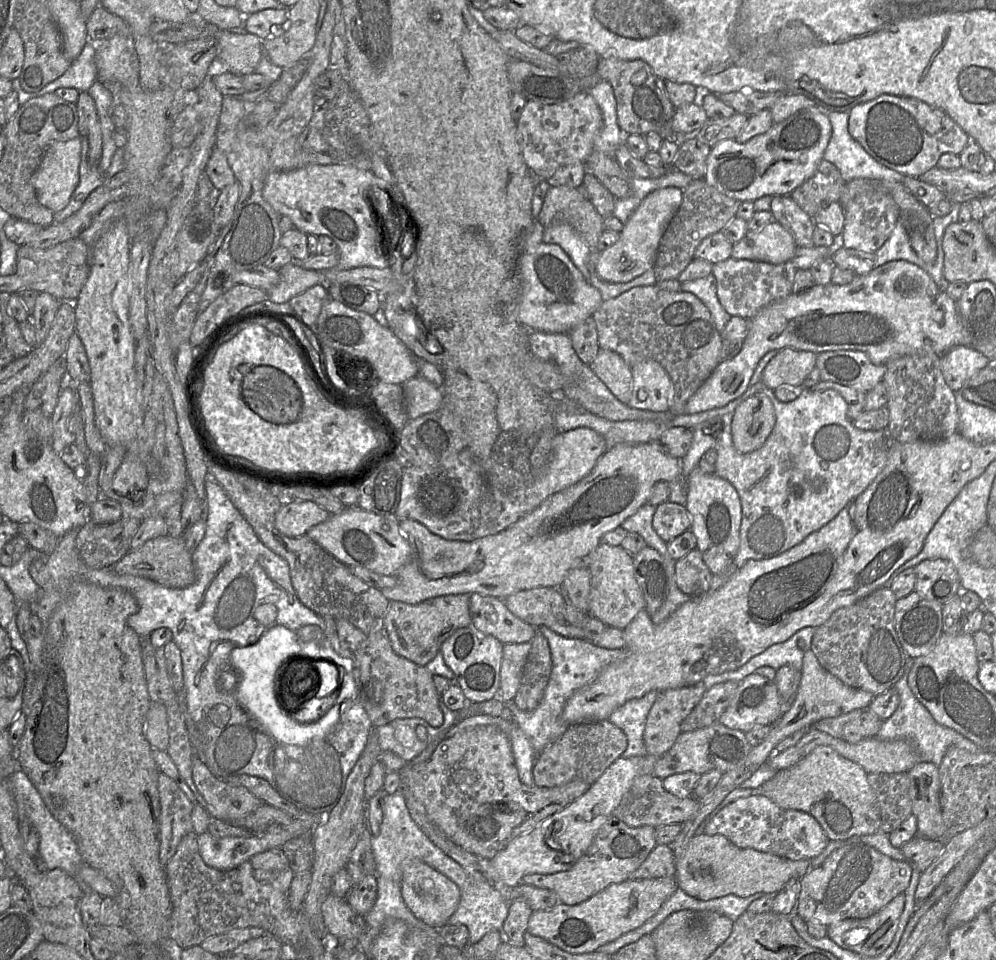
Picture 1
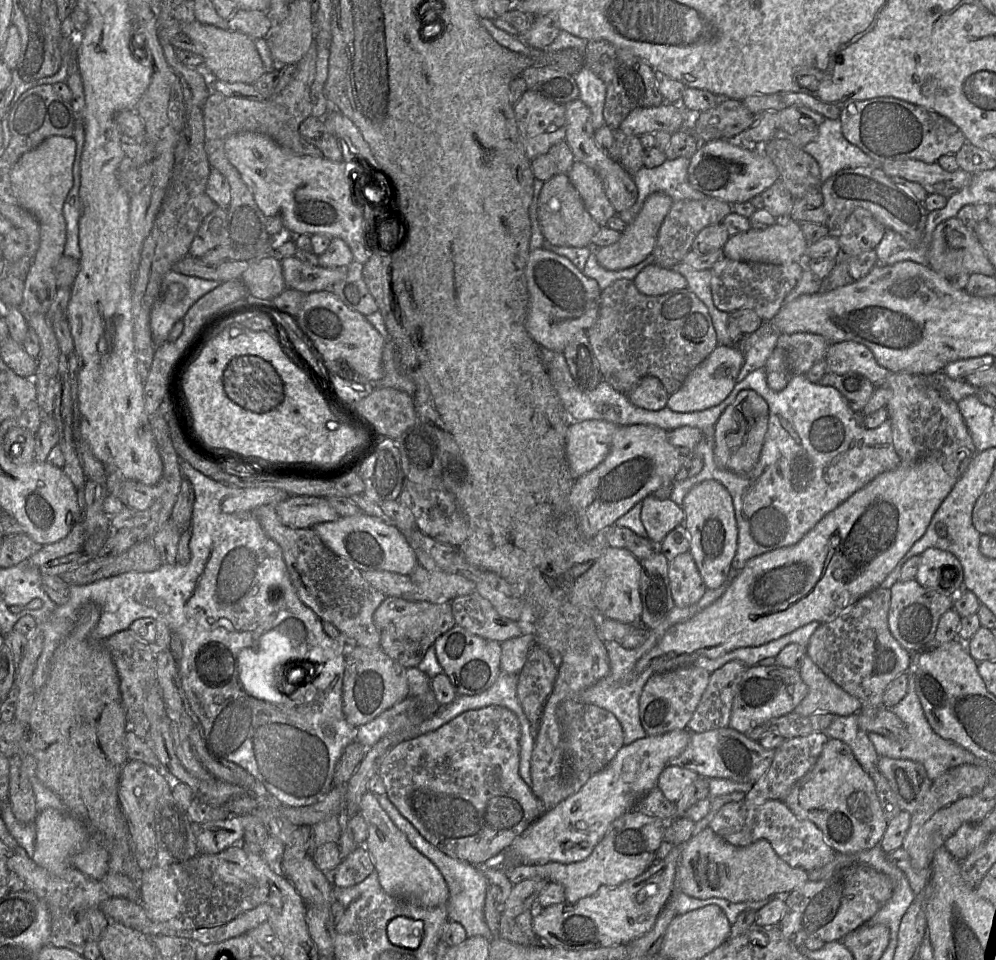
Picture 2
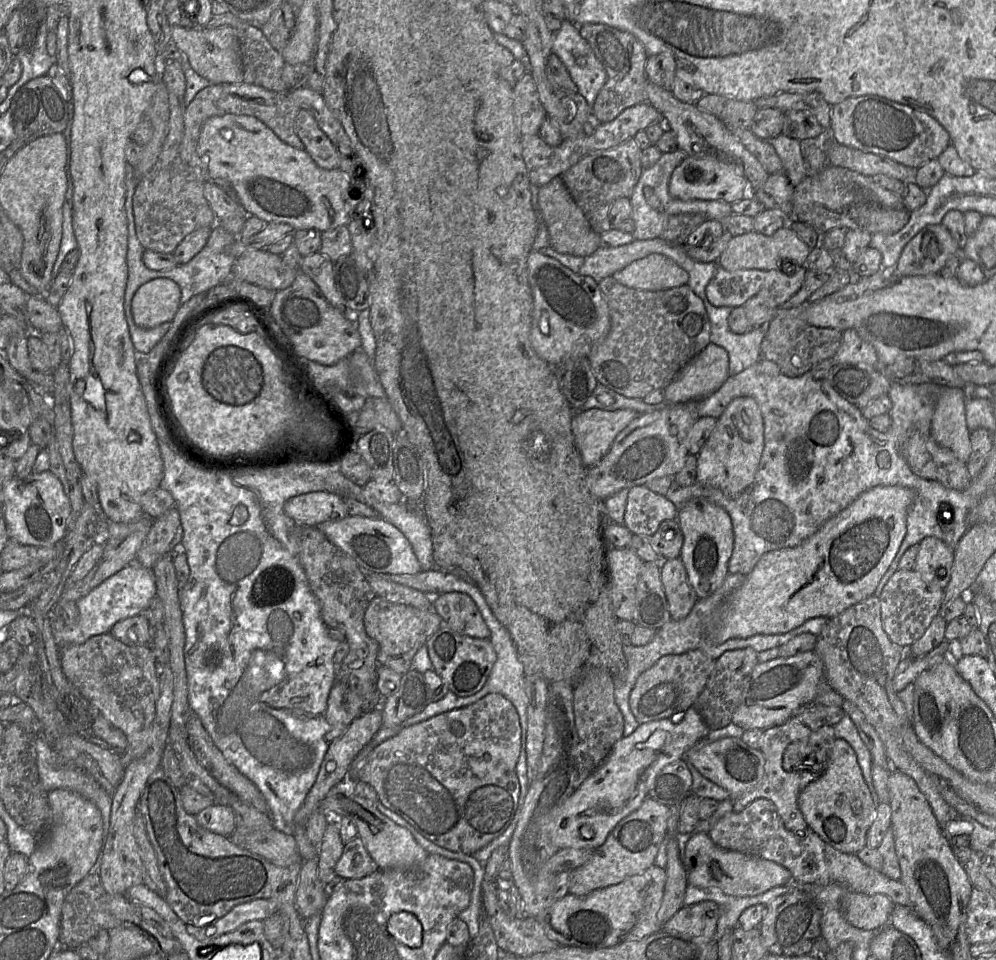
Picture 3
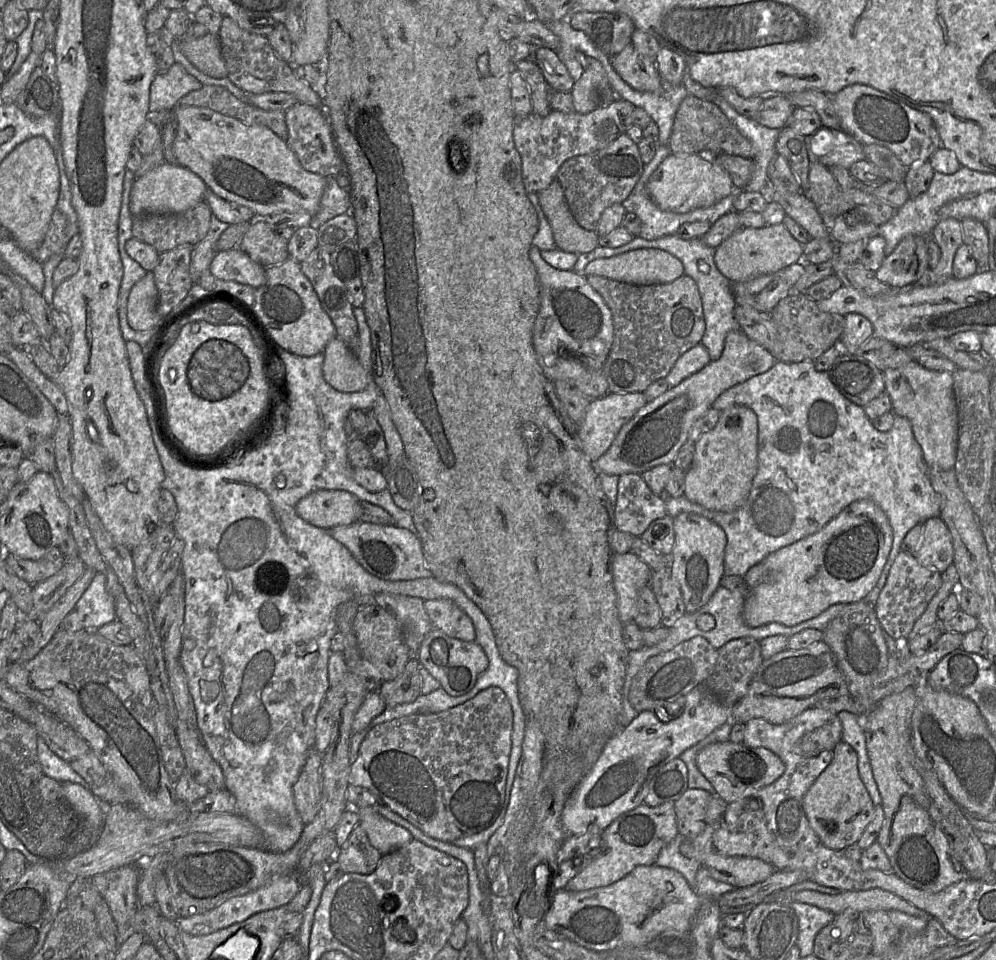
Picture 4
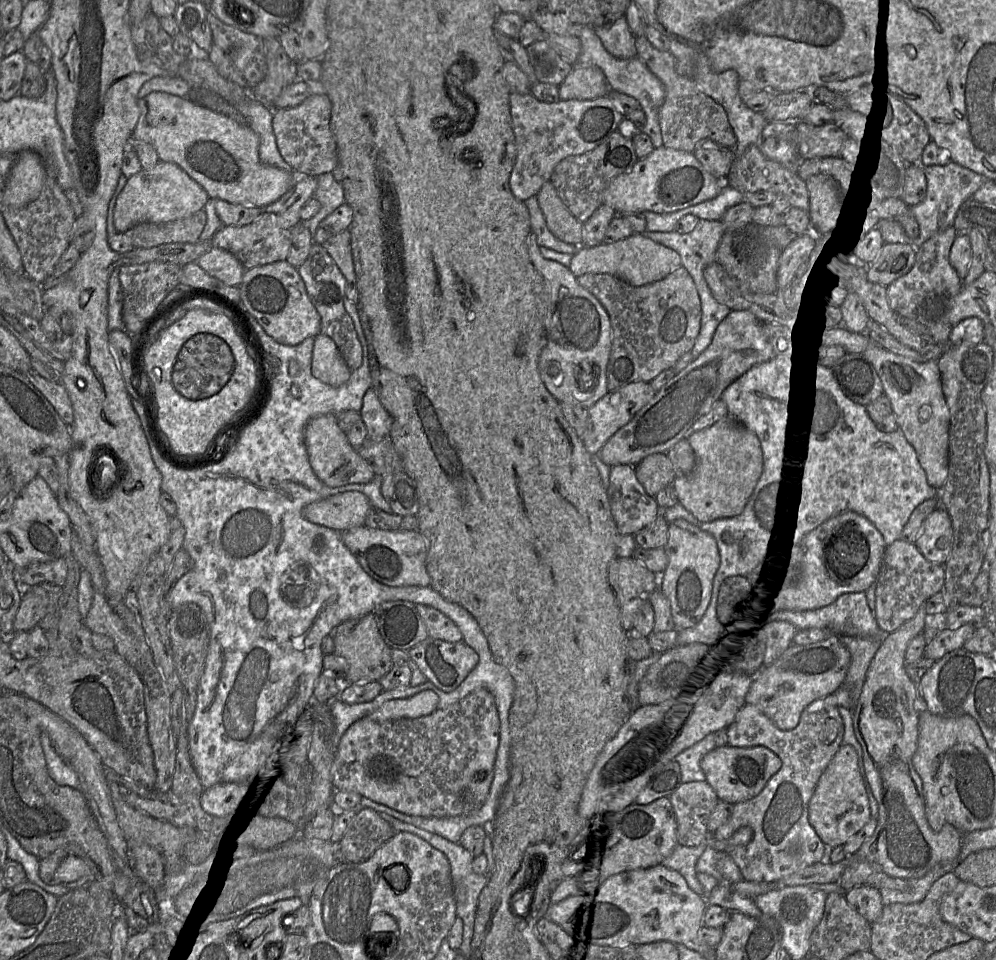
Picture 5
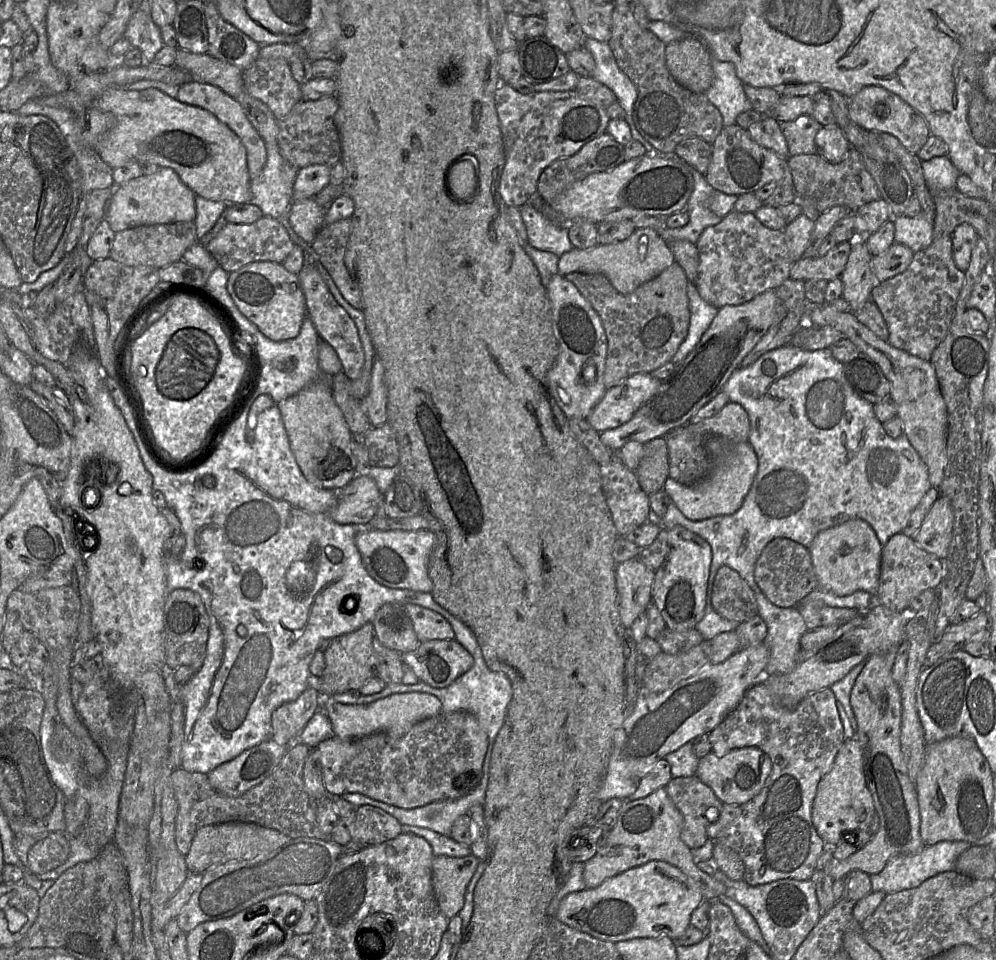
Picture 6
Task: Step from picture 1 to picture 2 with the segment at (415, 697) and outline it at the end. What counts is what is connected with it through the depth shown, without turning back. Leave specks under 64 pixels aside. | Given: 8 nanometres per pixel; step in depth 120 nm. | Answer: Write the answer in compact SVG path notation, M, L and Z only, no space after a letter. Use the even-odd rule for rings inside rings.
M357 645L345 656L342 708L351 726L363 726L409 697L406 668L390 658L381 647L367 648Z

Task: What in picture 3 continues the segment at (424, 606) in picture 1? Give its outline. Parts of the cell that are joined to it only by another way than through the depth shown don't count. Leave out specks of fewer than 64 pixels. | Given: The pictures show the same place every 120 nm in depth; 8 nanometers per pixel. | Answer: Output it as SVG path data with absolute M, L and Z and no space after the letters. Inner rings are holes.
M375 597L365 612L364 626L367 634L379 646L378 664L404 675L412 669L412 661L418 650L429 637L443 626L443 622L441 617L433 610L432 604L429 609L418 609Z

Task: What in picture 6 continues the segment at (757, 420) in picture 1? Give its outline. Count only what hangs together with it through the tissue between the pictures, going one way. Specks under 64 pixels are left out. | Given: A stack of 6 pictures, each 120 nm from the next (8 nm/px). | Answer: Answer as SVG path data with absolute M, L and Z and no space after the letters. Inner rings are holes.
M710 435L704 440L704 447L710 459L710 472L704 479L684 485L668 477L663 487L682 514L694 521L735 513L742 506L758 469L758 458L749 441L734 443Z

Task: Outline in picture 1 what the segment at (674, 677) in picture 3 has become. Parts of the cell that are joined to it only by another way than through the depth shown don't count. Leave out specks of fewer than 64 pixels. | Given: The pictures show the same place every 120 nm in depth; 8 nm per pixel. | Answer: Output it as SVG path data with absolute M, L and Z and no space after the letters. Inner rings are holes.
M703 682L659 691L646 719L644 743L647 753L659 757L681 733L681 723L699 703L707 689Z

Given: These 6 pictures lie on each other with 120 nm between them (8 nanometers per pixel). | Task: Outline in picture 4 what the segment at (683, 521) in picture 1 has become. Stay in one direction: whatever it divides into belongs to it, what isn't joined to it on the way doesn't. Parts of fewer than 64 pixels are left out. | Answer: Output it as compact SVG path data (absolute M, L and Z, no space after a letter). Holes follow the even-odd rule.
M641 474L619 476L617 499L614 505L615 528L640 537L654 520L667 514L663 498L654 494Z

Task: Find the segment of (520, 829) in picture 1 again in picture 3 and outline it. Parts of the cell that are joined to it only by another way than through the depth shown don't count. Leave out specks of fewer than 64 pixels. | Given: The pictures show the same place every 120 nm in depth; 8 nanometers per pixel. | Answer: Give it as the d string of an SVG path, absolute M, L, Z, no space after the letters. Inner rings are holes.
M490 693L477 702L402 729L376 746L357 772L357 781L371 785L379 802L398 814L430 842L452 852L474 855L517 820L521 788L516 766L521 751L518 713L503 695Z

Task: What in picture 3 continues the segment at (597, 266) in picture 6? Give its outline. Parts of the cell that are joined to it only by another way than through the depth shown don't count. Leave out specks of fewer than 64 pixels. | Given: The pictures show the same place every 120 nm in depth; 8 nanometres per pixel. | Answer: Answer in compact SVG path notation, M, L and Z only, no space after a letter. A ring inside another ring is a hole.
M653 253L612 274L629 288L660 291L688 284L689 275L671 258Z

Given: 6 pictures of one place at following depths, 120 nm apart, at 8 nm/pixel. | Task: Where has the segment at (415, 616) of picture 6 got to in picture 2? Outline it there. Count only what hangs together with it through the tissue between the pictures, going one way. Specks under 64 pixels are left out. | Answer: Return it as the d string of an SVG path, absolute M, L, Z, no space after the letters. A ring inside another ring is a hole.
M477 592L460 595L450 601L456 625L469 633L499 643L523 634L523 626L501 616L492 604Z

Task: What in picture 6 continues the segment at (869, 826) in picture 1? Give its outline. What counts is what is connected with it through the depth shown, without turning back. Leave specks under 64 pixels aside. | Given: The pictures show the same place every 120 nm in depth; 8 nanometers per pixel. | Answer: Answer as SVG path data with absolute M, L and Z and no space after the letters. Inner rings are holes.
M844 740L829 772L818 784L812 805L812 823L827 847L836 846L844 834L869 830L875 814L872 796L865 782L861 746L858 740Z

